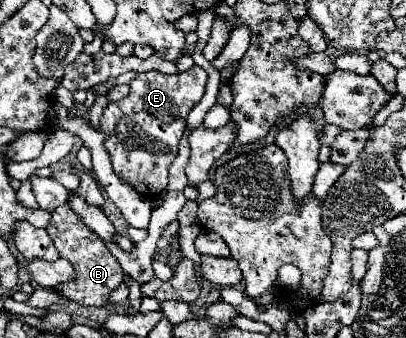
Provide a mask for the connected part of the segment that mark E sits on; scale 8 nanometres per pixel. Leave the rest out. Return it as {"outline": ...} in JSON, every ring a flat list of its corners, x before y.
{"outline":[[193,66,187,72,165,76,161,72,139,74,129,86,131,92,121,102,109,102,101,116,101,132,107,134,103,146,111,156,115,174,127,180,141,196,157,198,167,188,169,166,177,156,177,144,185,128,187,114,199,104,207,84,207,72]]}

